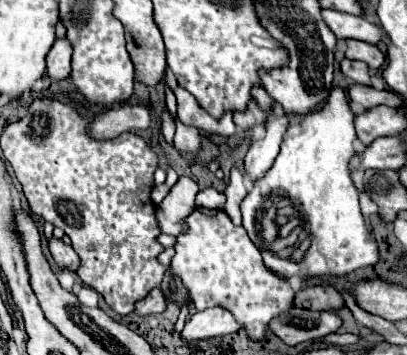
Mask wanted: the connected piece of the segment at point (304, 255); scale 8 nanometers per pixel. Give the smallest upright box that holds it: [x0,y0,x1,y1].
[240,86,380,278]

